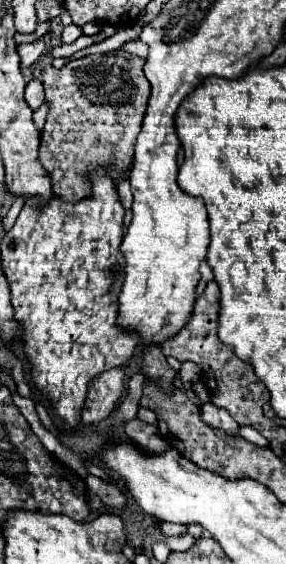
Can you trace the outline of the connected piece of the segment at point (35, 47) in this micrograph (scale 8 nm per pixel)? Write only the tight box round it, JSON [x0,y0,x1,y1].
[17,39,45,67]

